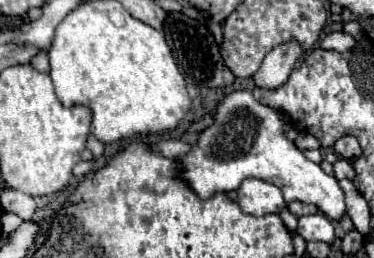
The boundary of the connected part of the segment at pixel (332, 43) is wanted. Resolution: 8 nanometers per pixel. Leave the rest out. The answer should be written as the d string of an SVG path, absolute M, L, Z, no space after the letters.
M332 32L320 42L320 46L324 50L336 50L336 52L346 52L354 44L356 44L356 40L350 34L346 34L346 32Z

